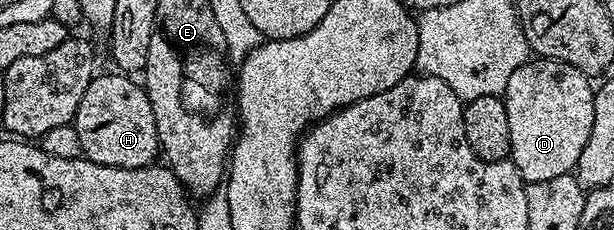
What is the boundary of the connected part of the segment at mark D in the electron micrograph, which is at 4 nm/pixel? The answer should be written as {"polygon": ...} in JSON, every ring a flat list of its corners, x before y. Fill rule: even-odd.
{"polygon":[[537,57,524,62,522,68,514,68,514,76,510,76,510,84,506,84,502,97,506,104,506,120,510,120,510,160,518,168,525,183,554,180,554,176,575,171,582,156,582,148,586,148,594,128,596,96,594,86,588,82,591,82,589,75,578,72,578,68,565,62,556,62,553,58]]}

